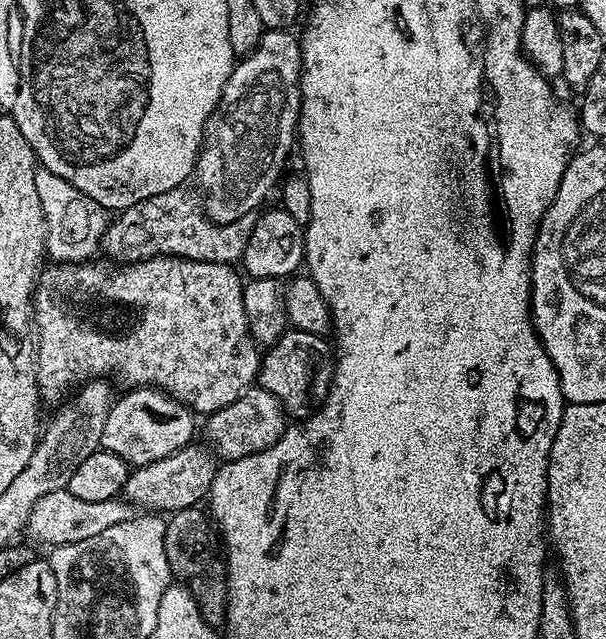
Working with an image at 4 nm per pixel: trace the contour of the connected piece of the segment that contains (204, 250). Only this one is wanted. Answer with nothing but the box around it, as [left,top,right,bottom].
[102,187,253,265]

